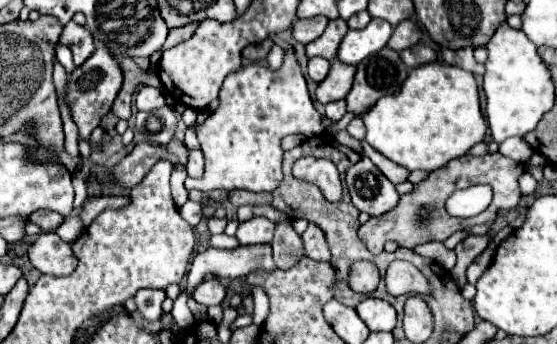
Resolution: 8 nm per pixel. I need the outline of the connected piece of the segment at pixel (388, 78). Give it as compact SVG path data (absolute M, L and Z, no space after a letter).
M384 48L360 62L354 86L346 96L348 112L360 114L376 104L378 98L394 94L408 76L408 66L400 60L398 52Z

